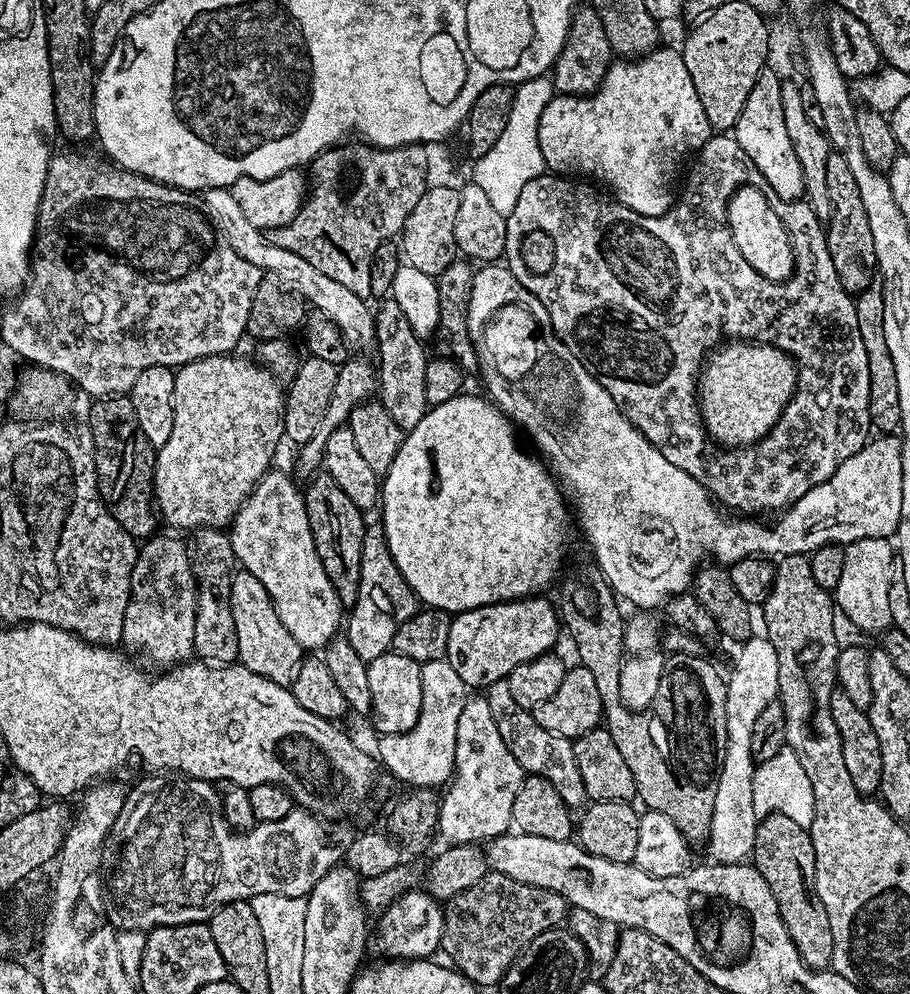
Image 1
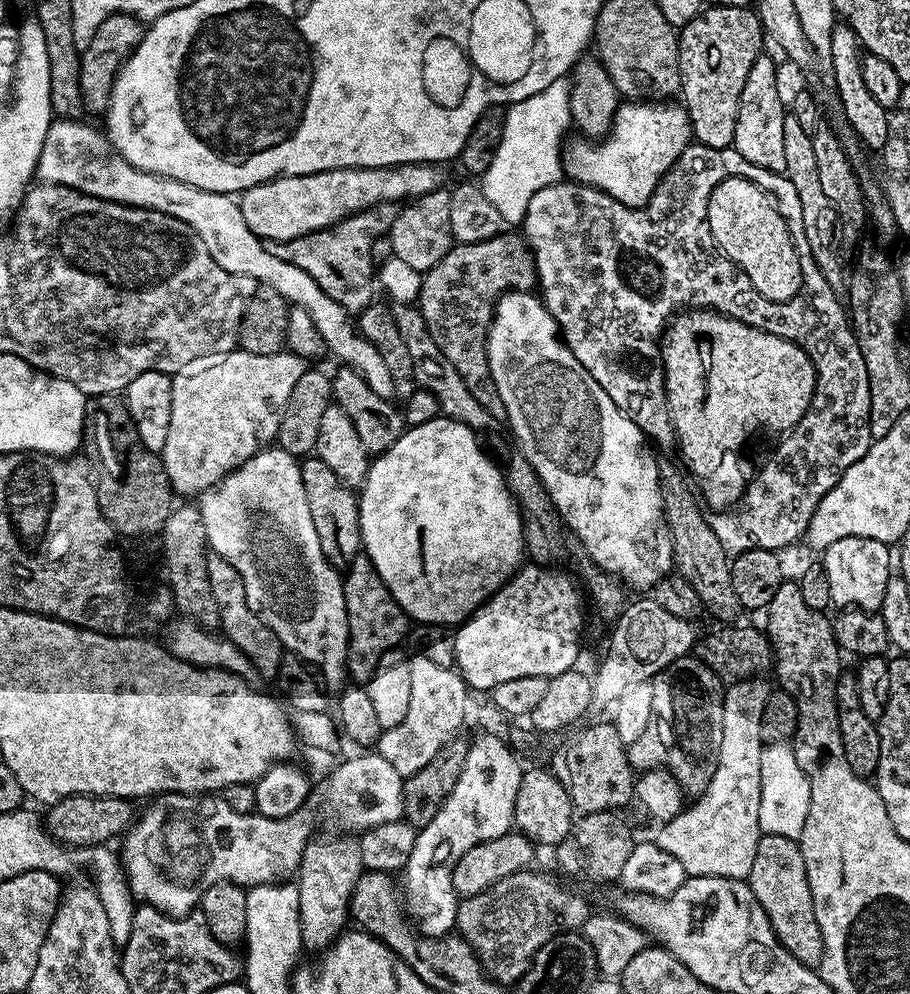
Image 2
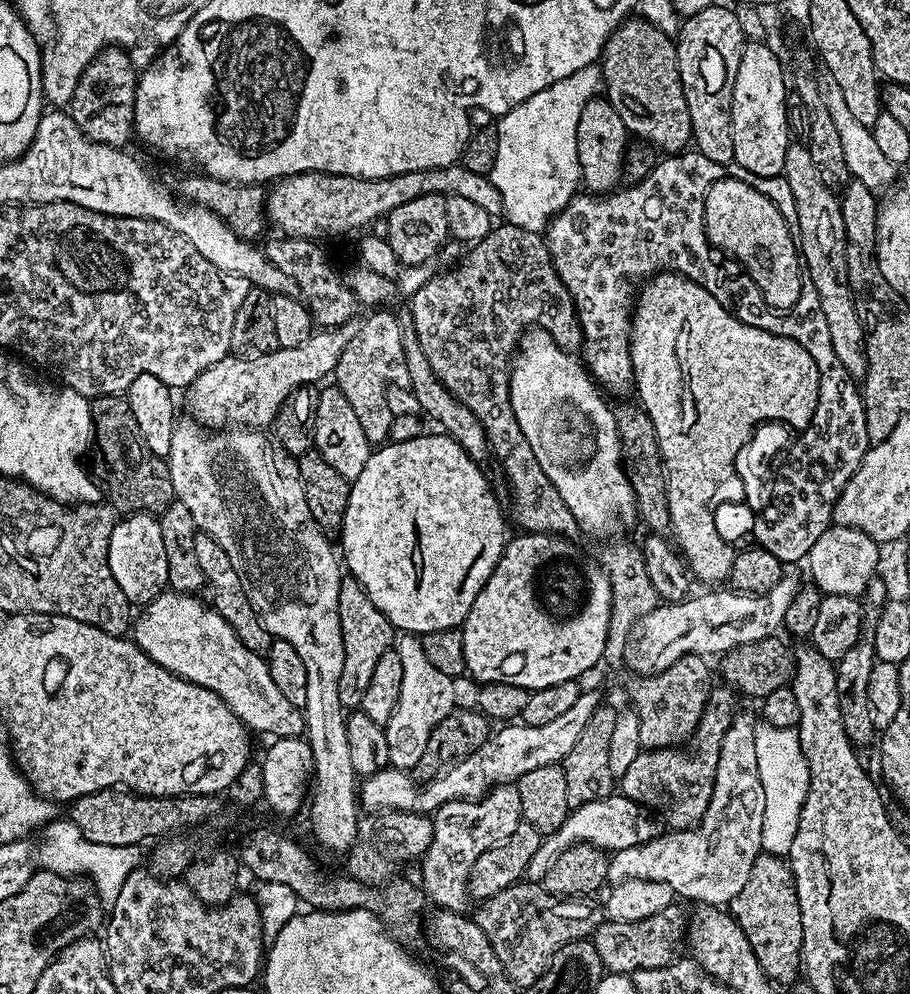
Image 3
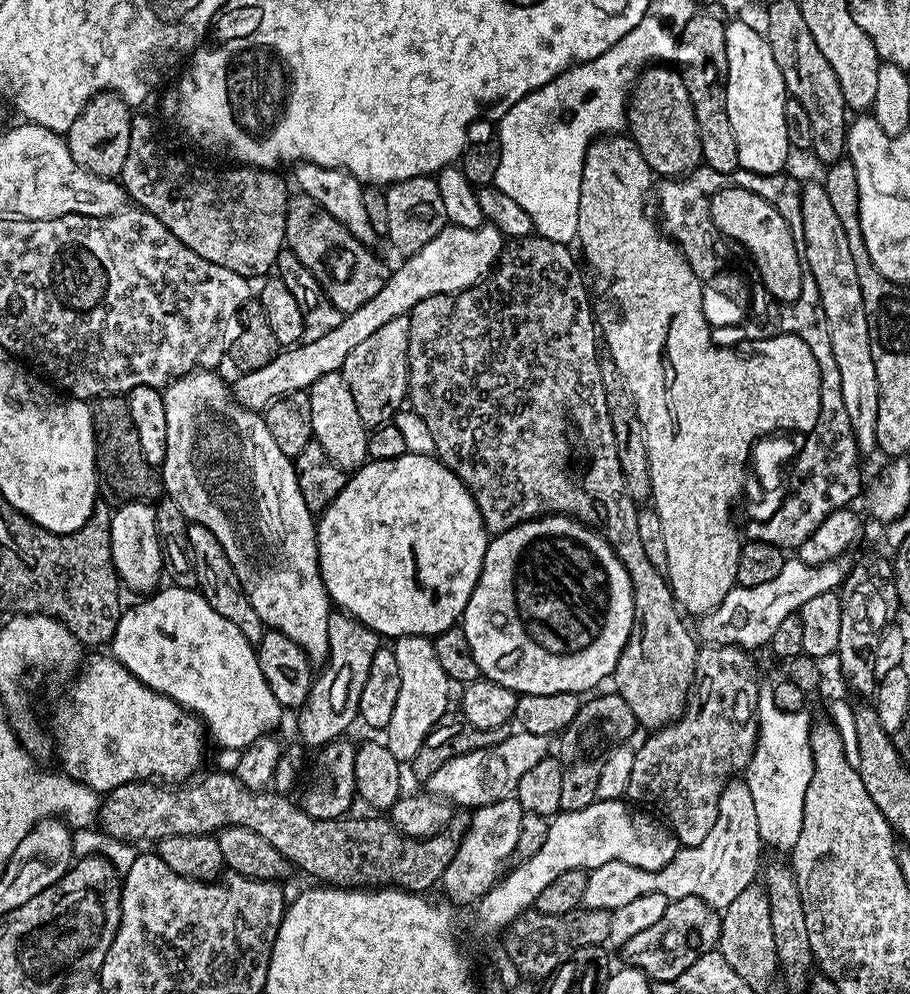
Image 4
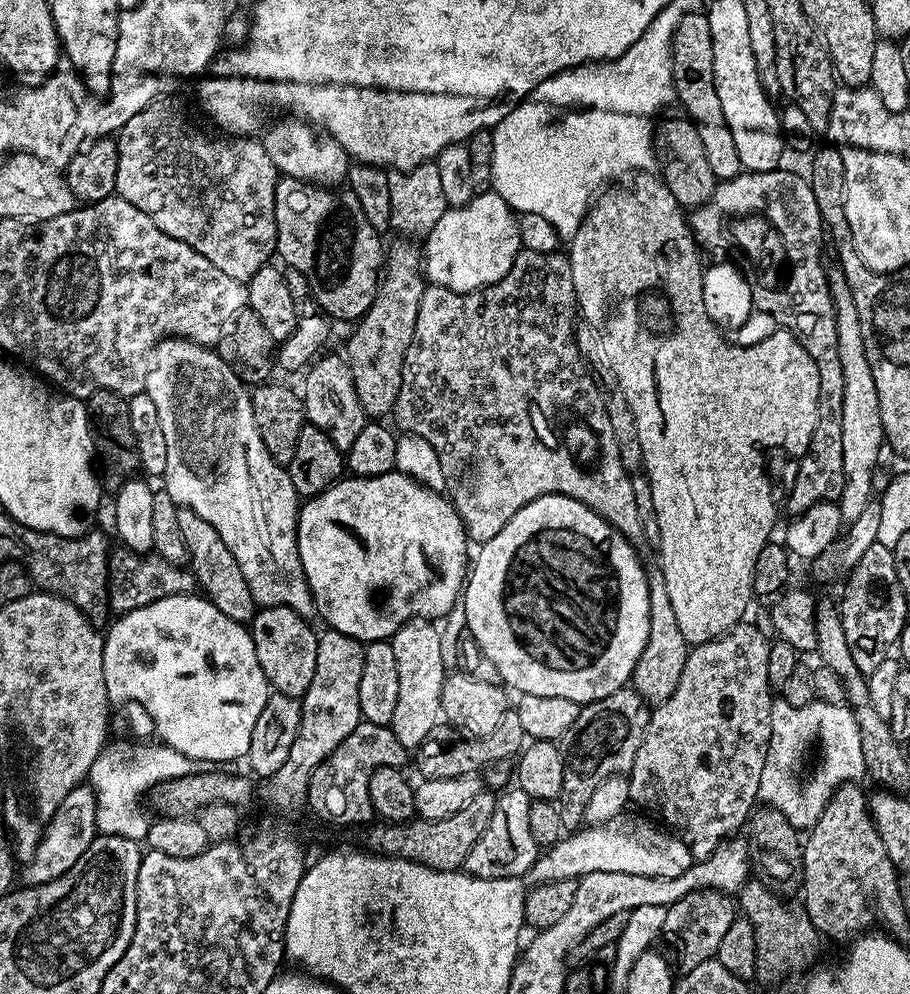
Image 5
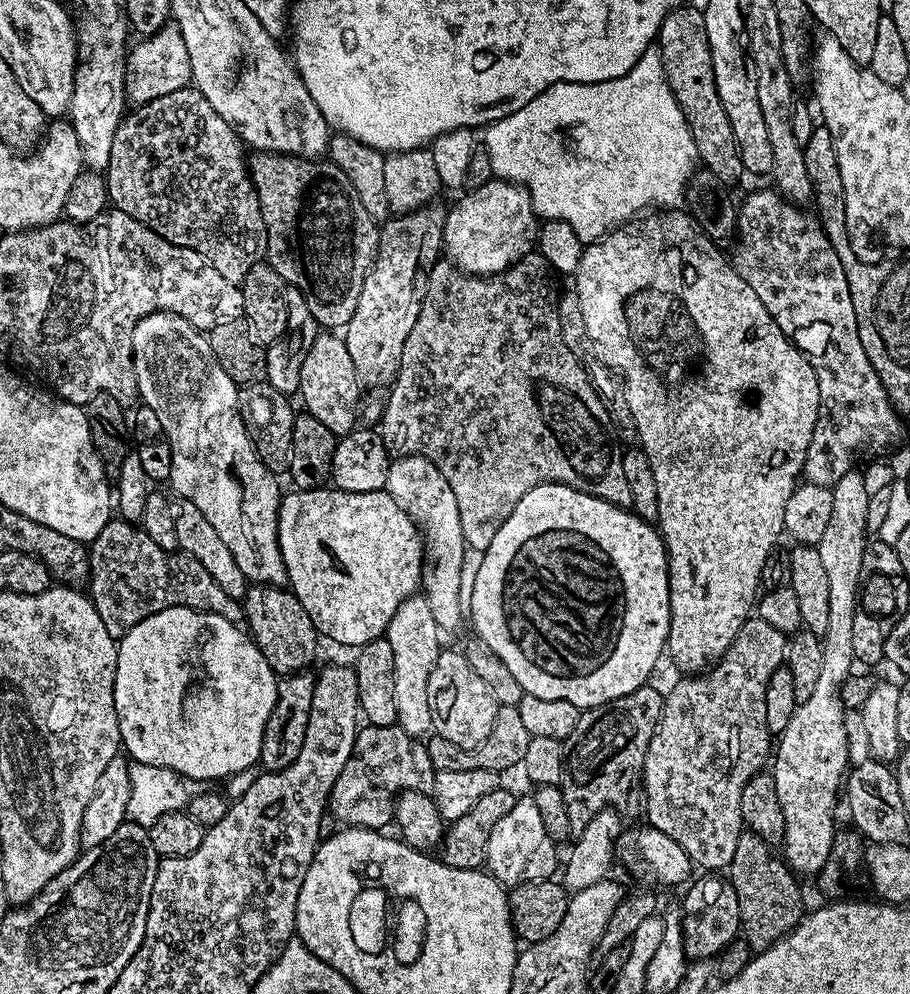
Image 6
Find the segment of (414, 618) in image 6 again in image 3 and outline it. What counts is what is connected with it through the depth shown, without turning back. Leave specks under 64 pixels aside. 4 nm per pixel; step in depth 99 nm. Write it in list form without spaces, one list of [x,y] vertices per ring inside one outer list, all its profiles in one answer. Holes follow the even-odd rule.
[[[404,634],[399,637],[394,648],[398,658],[402,658],[402,690],[398,690],[398,706],[390,714],[387,724],[383,725],[386,742],[390,746],[389,765],[393,768],[411,770],[422,758],[430,734],[457,707],[456,688],[453,677],[442,674],[426,659],[426,650],[422,650],[420,636]]]

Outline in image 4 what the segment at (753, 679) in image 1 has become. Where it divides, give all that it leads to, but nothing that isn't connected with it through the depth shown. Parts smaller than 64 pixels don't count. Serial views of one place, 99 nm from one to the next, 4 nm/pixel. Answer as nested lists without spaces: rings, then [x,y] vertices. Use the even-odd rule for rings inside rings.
[[[733,778],[722,790],[718,818],[714,818],[710,834],[706,834],[698,846],[681,847],[679,854],[656,872],[630,866],[630,862],[621,860],[606,862],[606,866],[591,869],[583,907],[598,912],[612,912],[626,906],[626,902],[634,902],[634,898],[642,898],[642,894],[662,894],[670,902],[687,896],[702,898],[713,908],[723,910],[757,879],[762,868],[760,848],[762,841],[754,798],[743,779]]]

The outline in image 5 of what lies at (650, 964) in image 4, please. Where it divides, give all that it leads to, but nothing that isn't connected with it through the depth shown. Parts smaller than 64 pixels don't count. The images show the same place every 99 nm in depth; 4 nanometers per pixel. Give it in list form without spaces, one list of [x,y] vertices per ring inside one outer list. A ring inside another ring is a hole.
[[[717,888],[694,890],[678,902],[667,905],[667,910],[662,944],[665,944],[663,947],[674,957],[675,967],[681,973],[694,970],[694,966],[702,966],[702,962],[713,959],[718,946],[722,946],[726,930],[730,930],[730,926],[738,919],[738,908],[733,897]]]

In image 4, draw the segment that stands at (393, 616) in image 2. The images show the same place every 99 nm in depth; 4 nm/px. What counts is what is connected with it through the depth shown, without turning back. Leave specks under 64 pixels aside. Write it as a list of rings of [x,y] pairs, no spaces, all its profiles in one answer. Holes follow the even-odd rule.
[[[333,610],[328,616],[328,659],[312,681],[312,689],[304,707],[299,709],[300,736],[308,744],[323,746],[331,740],[341,739],[360,714],[362,686],[366,686],[366,674],[370,674],[370,662],[382,647],[381,637],[347,612]]]

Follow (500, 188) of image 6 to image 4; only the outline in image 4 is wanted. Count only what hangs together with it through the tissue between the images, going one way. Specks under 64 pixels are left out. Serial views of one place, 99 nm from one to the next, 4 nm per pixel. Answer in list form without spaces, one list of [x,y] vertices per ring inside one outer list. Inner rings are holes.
[[[487,222],[476,228],[445,226],[434,238],[430,238],[430,242],[426,242],[426,246],[422,246],[422,250],[411,253],[405,259],[408,261],[397,272],[393,271],[389,275],[382,290],[378,290],[378,294],[374,294],[370,302],[347,313],[344,320],[333,328],[321,331],[322,334],[317,340],[309,339],[299,346],[277,351],[275,358],[266,362],[266,366],[237,375],[236,384],[234,380],[237,402],[246,408],[263,410],[279,396],[307,389],[315,380],[322,378],[322,374],[340,372],[347,356],[364,339],[370,338],[374,330],[386,326],[390,318],[408,316],[412,308],[418,306],[418,302],[434,294],[465,292],[468,288],[477,287],[495,269],[505,243],[506,237],[493,224]]]

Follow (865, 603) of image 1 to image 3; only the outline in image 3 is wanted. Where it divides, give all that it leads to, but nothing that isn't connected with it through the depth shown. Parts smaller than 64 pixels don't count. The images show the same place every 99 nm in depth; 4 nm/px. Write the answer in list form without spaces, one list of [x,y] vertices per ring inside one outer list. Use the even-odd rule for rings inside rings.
[[[841,524],[828,527],[806,557],[811,583],[824,594],[863,597],[866,586],[877,575],[878,554],[879,543],[862,530]]]

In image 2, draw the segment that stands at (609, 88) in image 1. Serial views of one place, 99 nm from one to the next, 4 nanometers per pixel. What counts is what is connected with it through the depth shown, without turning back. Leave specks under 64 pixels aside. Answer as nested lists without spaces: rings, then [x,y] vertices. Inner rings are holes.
[[[680,102],[621,103],[612,131],[599,142],[588,138],[569,139],[562,148],[562,172],[569,181],[598,188],[631,208],[642,208],[654,194],[676,159],[693,143],[692,123]]]

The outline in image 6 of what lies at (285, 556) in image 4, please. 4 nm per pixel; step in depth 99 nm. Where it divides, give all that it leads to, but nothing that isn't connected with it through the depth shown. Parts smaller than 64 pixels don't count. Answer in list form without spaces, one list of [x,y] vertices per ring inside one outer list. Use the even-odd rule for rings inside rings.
[[[152,312],[149,316],[141,318],[134,326],[132,331],[132,361],[134,362],[136,391],[139,399],[146,406],[150,406],[150,410],[154,410],[154,414],[158,414],[158,419],[162,422],[162,430],[166,430],[166,438],[170,442],[170,454],[172,455],[170,487],[177,492],[177,497],[180,500],[194,502],[194,506],[198,506],[198,510],[202,510],[202,514],[206,514],[210,526],[214,526],[214,530],[218,530],[222,542],[226,542],[230,554],[234,554],[234,562],[238,562],[238,570],[242,570],[242,574],[248,581],[252,584],[287,585],[286,562],[282,562],[282,554],[278,546],[278,514],[280,513],[282,499],[280,484],[276,481],[279,479],[260,461],[260,456],[256,453],[256,447],[252,444],[252,437],[249,436],[248,428],[245,426],[240,413],[241,389],[230,378],[230,374],[226,374],[226,370],[222,370],[222,366],[218,366],[218,358],[214,358],[214,350],[210,350],[207,335],[190,322],[186,322],[186,318],[182,318],[178,314],[173,312]]]

